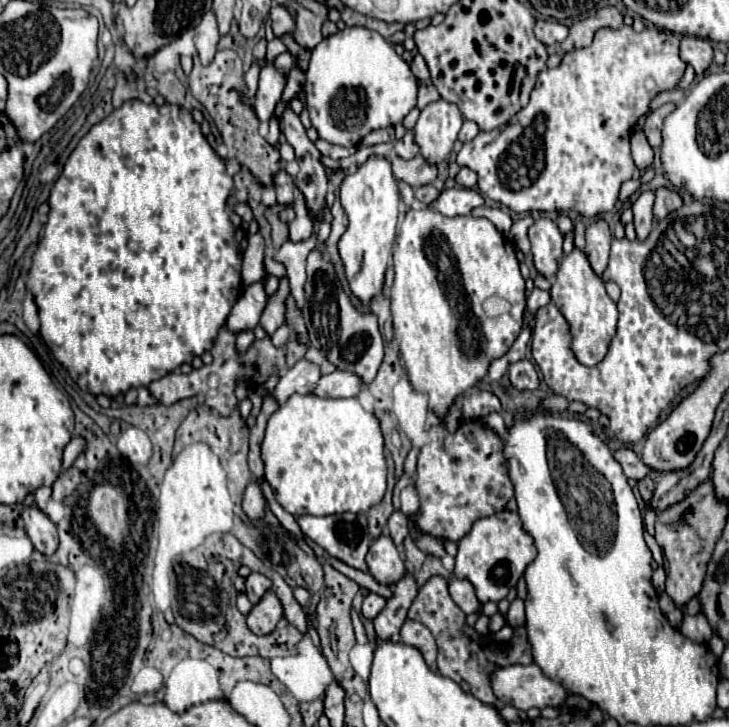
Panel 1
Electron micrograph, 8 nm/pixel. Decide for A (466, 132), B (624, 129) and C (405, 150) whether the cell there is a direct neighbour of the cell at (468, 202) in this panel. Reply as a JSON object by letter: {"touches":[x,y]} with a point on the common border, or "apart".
{"A":"apart","B":{"touches":[481,193]},"C":"apart"}

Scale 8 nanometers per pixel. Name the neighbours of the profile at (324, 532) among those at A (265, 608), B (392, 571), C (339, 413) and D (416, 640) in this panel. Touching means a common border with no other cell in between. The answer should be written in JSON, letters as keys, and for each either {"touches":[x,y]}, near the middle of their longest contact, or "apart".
{"A":"apart","B":{"touches":[366,556]},"C":{"touches":[332,514]},"D":"apart"}

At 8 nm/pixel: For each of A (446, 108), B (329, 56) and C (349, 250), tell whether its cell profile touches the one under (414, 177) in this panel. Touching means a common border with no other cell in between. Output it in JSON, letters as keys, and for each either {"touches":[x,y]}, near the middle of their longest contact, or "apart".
{"A":{"touches":[426,160]},"B":"apart","C":{"touches":[391,169]}}

